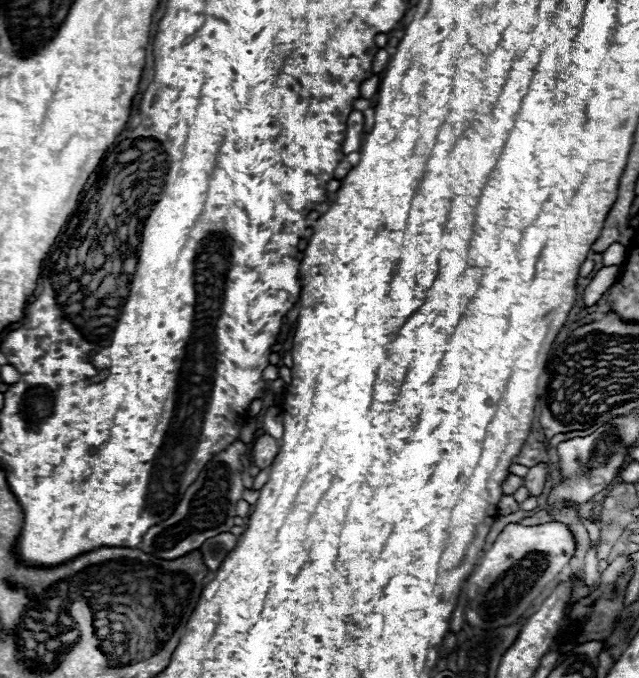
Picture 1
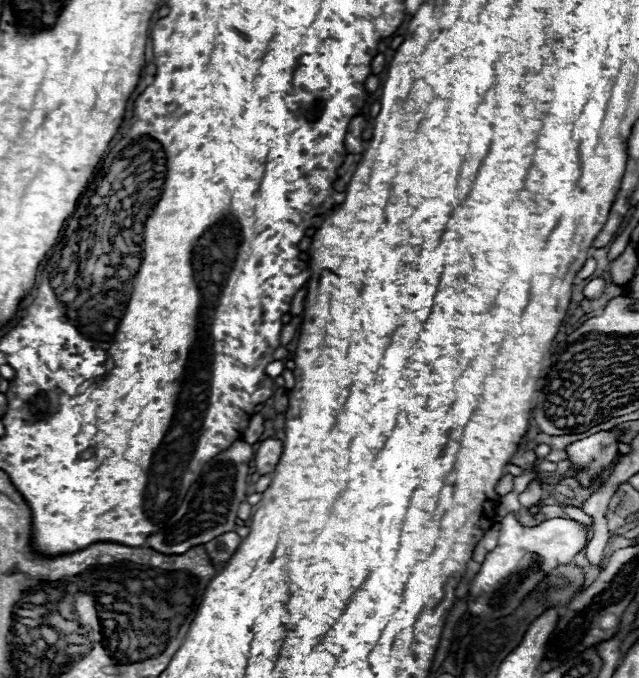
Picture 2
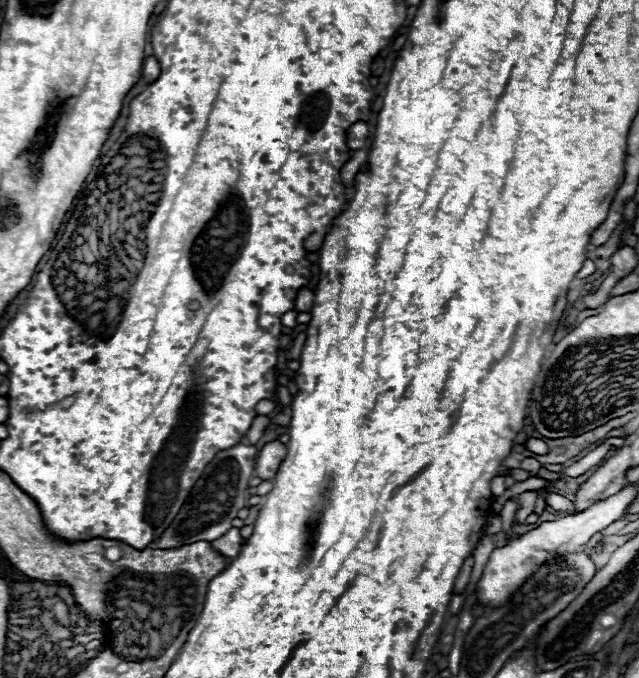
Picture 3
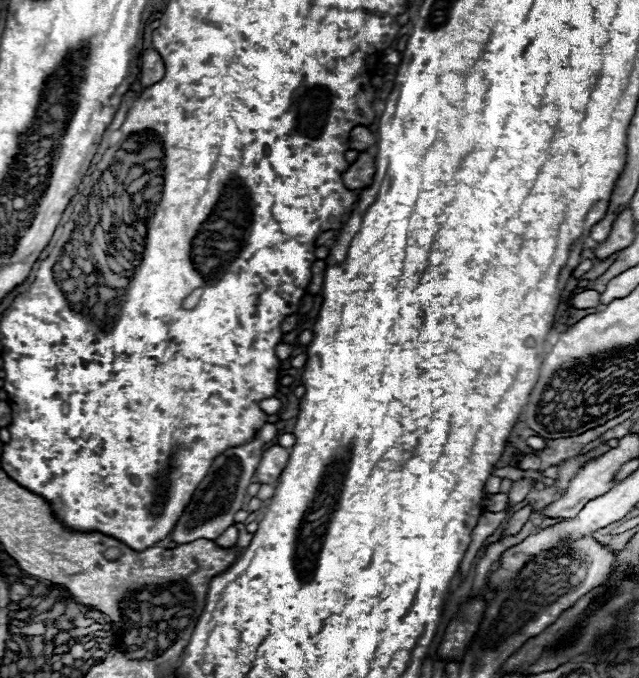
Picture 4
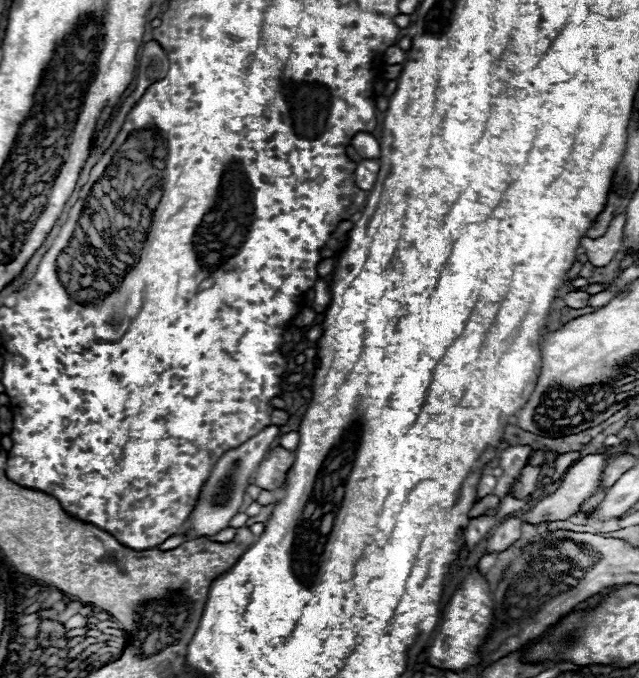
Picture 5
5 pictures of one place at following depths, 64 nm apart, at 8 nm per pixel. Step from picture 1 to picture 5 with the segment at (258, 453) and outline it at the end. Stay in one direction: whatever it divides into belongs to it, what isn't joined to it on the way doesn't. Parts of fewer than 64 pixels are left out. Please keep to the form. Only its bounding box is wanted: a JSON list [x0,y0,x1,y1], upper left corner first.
[256,448,294,490]

